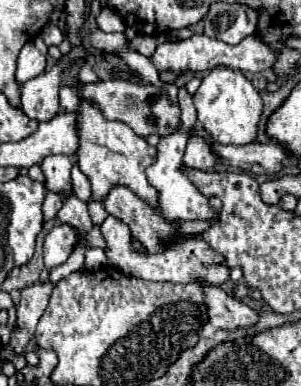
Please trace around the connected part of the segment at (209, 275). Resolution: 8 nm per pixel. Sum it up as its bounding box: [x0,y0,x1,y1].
[100,217,230,285]

